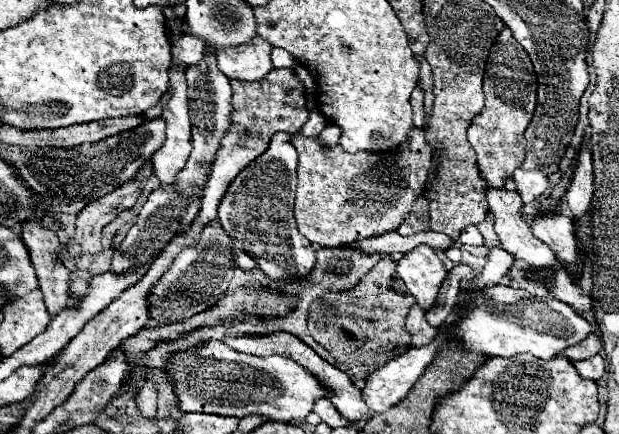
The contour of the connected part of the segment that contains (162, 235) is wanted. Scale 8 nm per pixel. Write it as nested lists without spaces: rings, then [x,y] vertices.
[[[205,54],[201,62],[195,66],[189,66],[187,70],[187,86],[189,86],[189,116],[191,116],[191,138],[193,138],[193,150],[191,156],[185,164],[185,168],[177,174],[177,178],[171,184],[159,184],[143,204],[137,222],[127,230],[127,236],[123,242],[115,248],[113,260],[111,260],[111,272],[113,274],[123,274],[129,272],[135,266],[149,264],[175,236],[175,230],[181,224],[183,212],[187,210],[187,200],[199,190],[205,188],[211,168],[223,136],[231,128],[231,86],[229,78],[217,68],[217,60],[213,54]]]

